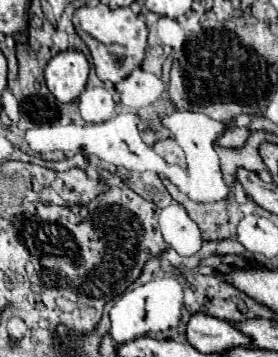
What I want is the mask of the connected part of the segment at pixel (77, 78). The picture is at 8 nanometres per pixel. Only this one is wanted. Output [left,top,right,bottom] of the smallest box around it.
[44,48,90,102]

